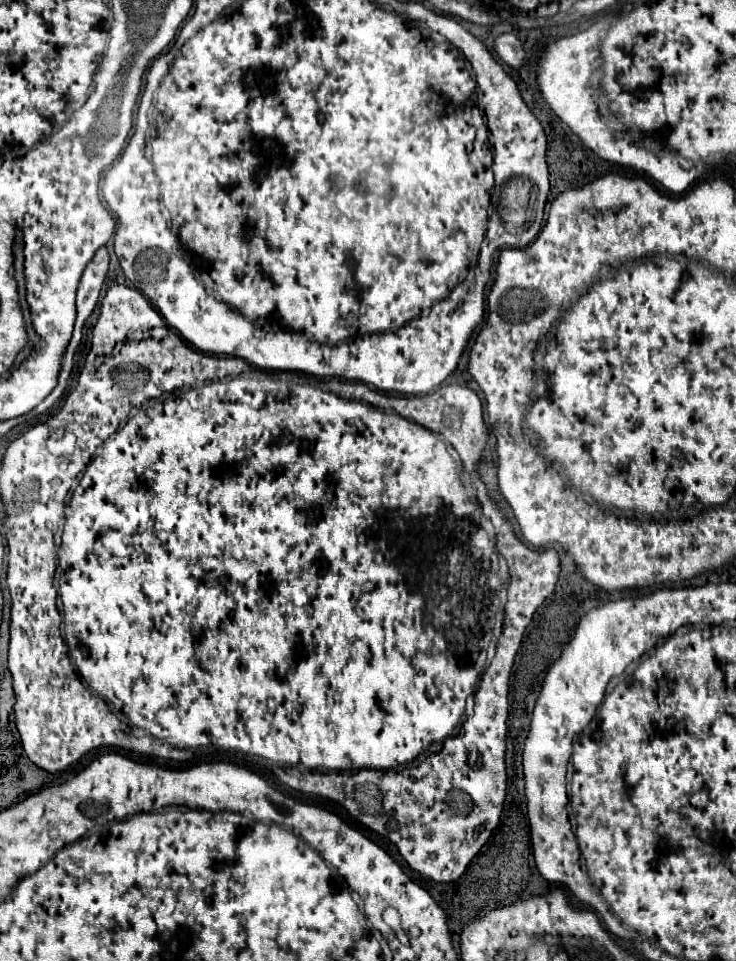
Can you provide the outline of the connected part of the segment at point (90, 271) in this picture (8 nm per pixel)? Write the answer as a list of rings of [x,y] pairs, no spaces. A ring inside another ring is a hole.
[[[102,246],[92,262],[86,266],[84,274],[82,274],[82,280],[80,280],[80,286],[78,286],[78,296],[76,296],[76,324],[74,324],[74,334],[72,334],[72,340],[66,348],[66,372],[72,370],[72,356],[74,356],[74,350],[78,348],[80,344],[80,338],[82,338],[82,326],[86,322],[86,318],[92,314],[96,302],[98,302],[98,296],[100,296],[100,288],[102,288],[102,282],[106,278],[106,272],[108,272],[108,250],[106,246]]]

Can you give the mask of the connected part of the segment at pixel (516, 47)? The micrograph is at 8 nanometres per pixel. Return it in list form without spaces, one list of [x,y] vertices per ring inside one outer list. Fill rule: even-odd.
[[[500,34],[494,40],[494,50],[500,56],[500,60],[512,68],[520,68],[524,62],[524,48],[514,34]]]

